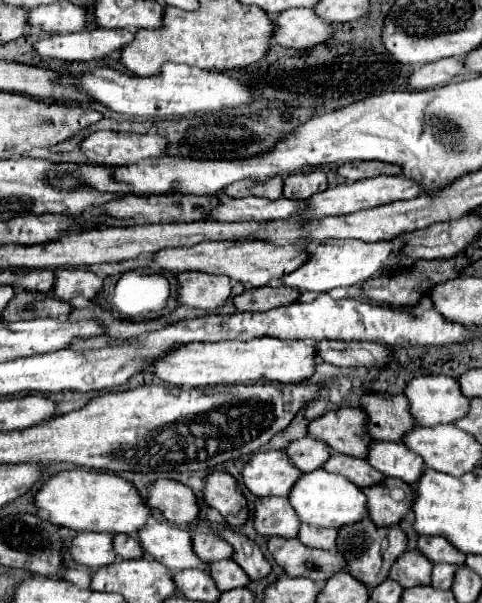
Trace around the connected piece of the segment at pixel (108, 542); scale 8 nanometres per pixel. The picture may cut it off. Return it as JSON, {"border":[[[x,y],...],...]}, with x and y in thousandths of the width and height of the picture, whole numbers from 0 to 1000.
{"border":[[[162,884],[149,897],[145,917],[154,930],[183,937],[187,944],[203,944],[212,937],[228,937],[245,927],[232,910],[232,884]]]}

